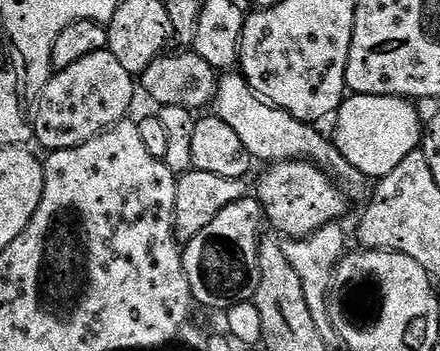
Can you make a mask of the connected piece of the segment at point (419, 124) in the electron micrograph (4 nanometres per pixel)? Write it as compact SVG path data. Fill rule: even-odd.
M350 95L335 113L337 149L362 177L380 178L391 174L407 154L423 144L423 121L414 101L403 96Z

